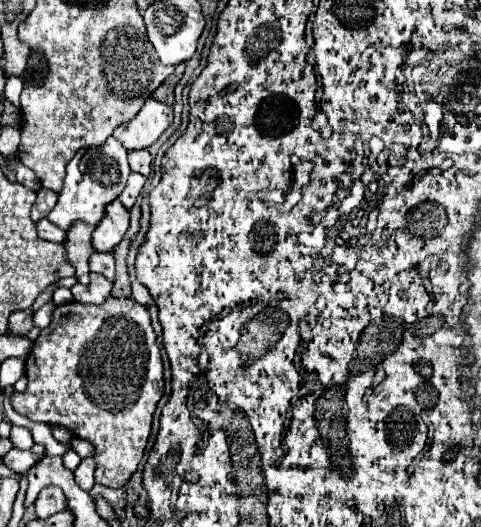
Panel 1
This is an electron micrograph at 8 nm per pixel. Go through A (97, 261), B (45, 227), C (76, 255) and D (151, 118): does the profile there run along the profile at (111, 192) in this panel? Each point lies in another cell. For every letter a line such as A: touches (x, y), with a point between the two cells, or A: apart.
A: apart
B: touches (56, 225)
C: touches (82, 221)
D: touches (120, 142)

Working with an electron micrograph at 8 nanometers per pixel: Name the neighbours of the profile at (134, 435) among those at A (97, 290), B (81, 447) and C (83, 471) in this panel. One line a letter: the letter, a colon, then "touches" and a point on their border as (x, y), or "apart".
A: touches (91, 303)
B: touches (88, 441)
C: touches (94, 470)

